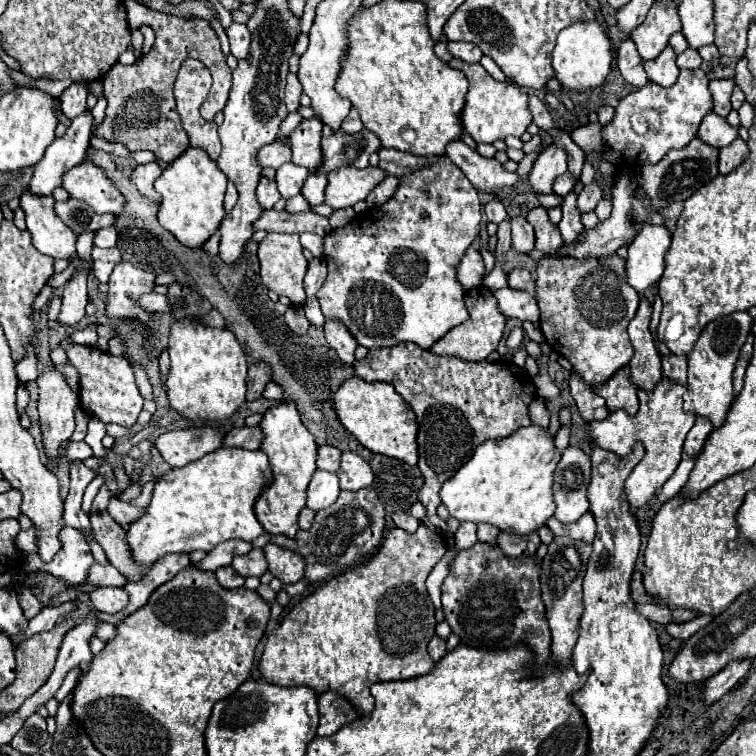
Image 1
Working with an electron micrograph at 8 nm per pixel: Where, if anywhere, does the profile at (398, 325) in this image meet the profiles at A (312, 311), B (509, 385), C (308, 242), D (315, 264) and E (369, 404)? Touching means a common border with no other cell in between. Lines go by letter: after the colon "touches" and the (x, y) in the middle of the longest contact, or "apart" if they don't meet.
A: touches (320, 306)
B: touches (400, 343)
C: touches (323, 246)
D: touches (326, 274)
E: apart

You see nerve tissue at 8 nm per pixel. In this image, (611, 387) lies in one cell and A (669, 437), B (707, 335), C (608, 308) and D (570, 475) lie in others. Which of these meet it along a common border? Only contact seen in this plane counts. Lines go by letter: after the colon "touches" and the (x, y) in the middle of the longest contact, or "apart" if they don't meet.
A: touches (626, 411)
B: apart
C: touches (610, 377)
D: apart

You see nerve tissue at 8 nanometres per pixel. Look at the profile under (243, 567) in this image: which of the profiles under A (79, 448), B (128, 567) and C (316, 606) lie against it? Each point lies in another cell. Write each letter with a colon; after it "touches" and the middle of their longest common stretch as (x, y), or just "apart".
A: apart
B: apart
C: apart

